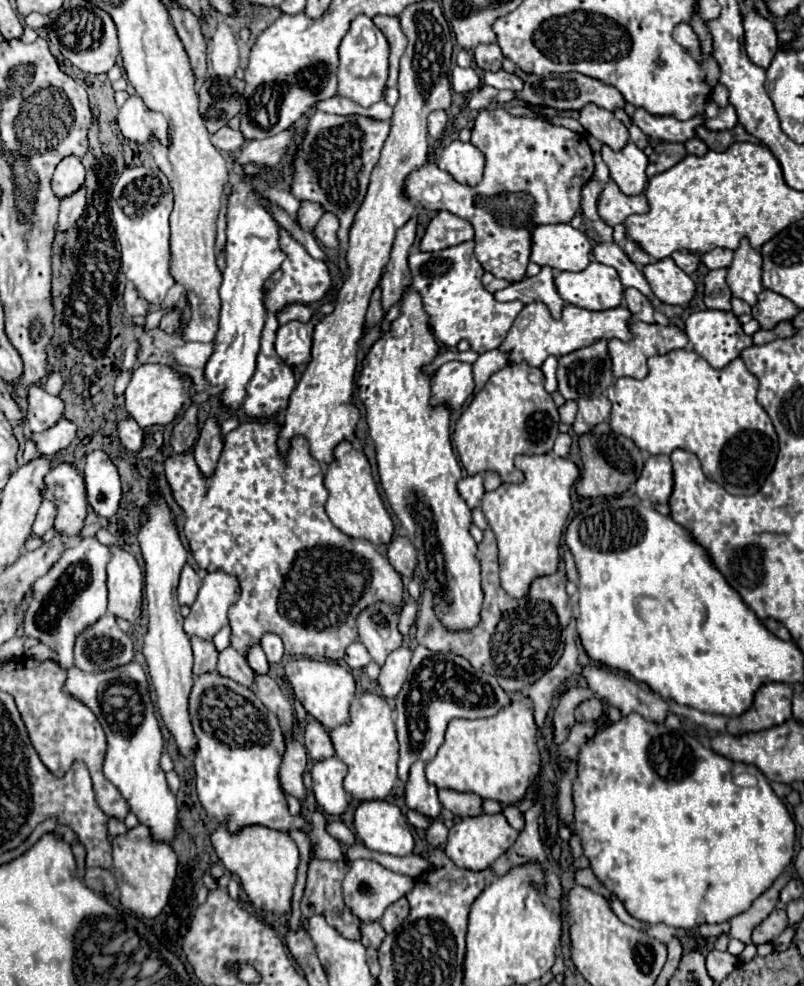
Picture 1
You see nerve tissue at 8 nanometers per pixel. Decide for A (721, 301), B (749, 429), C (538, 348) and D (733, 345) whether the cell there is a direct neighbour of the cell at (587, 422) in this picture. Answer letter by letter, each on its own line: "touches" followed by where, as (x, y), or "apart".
A: apart
B: touches (611, 405)
C: apart
D: apart

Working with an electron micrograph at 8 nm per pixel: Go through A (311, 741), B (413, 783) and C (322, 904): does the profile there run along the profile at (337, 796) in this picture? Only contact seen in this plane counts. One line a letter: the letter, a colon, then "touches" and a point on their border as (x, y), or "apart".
A: touches (322, 759)
B: apart
C: apart

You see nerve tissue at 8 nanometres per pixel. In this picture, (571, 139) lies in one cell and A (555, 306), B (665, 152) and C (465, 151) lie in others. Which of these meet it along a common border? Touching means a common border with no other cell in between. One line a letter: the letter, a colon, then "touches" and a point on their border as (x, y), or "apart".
A: touches (516, 280)
B: apart
C: touches (465, 183)

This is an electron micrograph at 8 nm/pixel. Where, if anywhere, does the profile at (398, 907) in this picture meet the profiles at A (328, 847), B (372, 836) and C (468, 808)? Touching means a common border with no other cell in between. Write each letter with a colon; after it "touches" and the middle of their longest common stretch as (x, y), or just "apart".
A: apart
B: apart
C: apart

